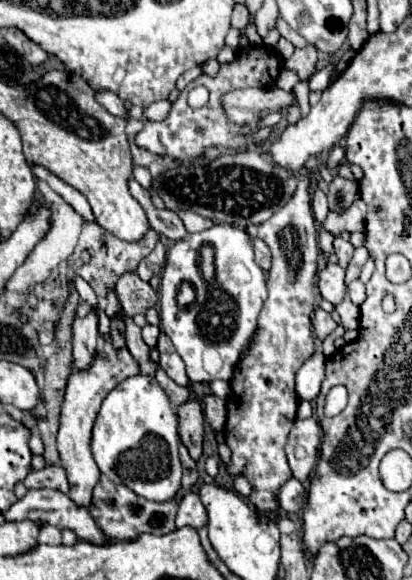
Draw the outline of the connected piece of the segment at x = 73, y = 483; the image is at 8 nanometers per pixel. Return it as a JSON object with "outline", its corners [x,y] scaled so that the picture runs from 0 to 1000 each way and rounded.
{"outline":[[[250,579],[250,600],[235,603],[226,628],[211,638],[177,634],[163,652],[158,686],[148,697],[148,734],[138,748],[138,772],[148,783],[148,803],[167,824],[167,859],[192,872],[221,872],[221,848],[240,828],[240,807],[221,783],[221,738],[235,717],[245,690],[303,652],[328,648],[337,631],[308,600],[279,600],[269,579]]]}

